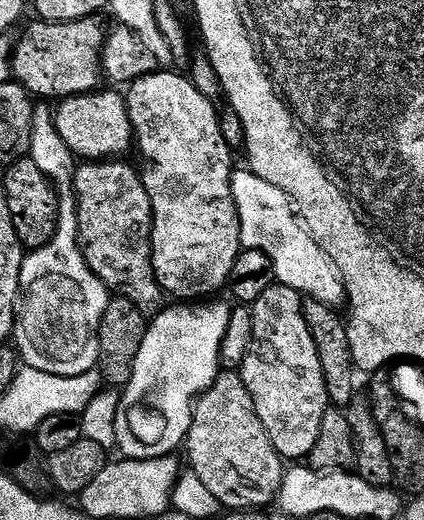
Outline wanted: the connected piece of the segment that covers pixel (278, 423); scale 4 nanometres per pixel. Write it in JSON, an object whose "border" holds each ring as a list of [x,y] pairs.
{"border":[[[273,282],[257,298],[250,301],[249,307],[253,318],[253,334],[249,342],[249,350],[237,373],[243,380],[246,390],[253,400],[257,416],[265,428],[265,433],[276,448],[279,456],[287,462],[299,462],[310,457],[313,442],[317,442],[317,430],[321,426],[321,414],[329,406],[325,379],[322,377],[321,363],[318,362],[317,346],[313,335],[305,322],[303,313],[304,297],[293,286]]]}

